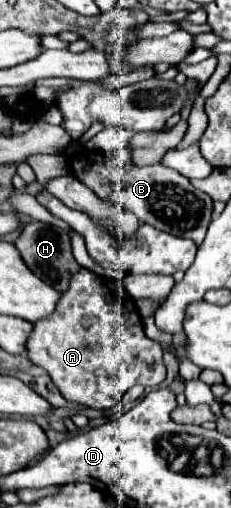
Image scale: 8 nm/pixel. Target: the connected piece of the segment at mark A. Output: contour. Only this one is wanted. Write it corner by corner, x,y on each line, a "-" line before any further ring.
82,268
72,276
70,290
62,294
56,312
50,318
44,318
34,324
34,332
26,346
28,346
28,358
50,374
52,382
68,402
76,402
96,410
112,408
114,404
120,402
124,392
136,384
158,386
166,378
162,348
158,346
158,342
152,342
144,334
138,308
124,290
122,282
98,276
86,268

